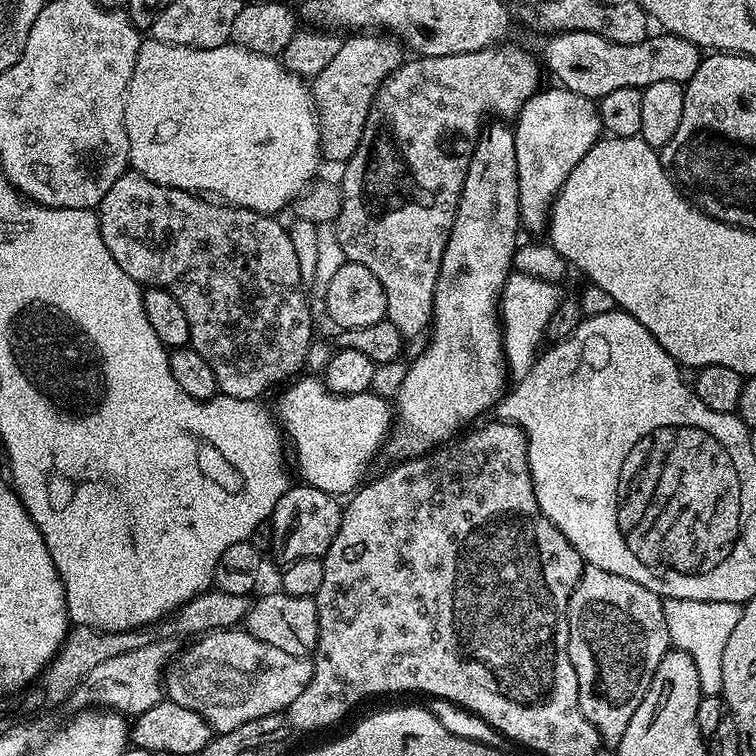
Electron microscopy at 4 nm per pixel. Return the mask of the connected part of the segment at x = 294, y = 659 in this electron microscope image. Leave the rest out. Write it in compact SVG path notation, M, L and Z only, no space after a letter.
M240 626L209 632L196 641L168 665L162 688L167 699L202 714L213 733L235 730L250 718L283 713L312 677L312 664L305 657L260 642Z

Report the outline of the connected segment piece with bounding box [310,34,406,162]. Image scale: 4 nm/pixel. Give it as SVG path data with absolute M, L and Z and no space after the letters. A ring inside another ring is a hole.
M391 34L349 36L352 37L341 43L337 56L326 65L326 70L315 76L310 84L320 118L320 151L327 159L329 156L339 162L346 162L360 145L377 88L382 87L385 78L398 70L406 59L401 41Z

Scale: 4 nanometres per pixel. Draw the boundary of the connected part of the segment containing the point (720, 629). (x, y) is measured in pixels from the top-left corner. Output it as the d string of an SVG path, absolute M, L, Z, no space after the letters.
M664 600L664 613L668 633L672 639L671 647L677 652L690 654L694 667L698 670L700 690L706 696L720 696L722 686L722 650L738 618L742 618L742 607L734 602L710 602L709 600Z

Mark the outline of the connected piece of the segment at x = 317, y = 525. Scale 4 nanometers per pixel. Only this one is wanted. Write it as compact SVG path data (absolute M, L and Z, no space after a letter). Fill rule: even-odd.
M303 482L293 483L278 498L270 517L270 544L276 547L278 555L284 562L291 562L298 558L324 557L334 542L334 534L340 529L342 504L333 493L323 492L314 486Z

